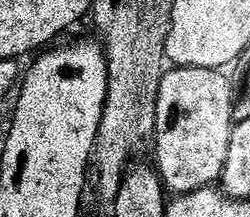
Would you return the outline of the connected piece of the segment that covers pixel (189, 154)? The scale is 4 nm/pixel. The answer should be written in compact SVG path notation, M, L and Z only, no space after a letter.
M177 66L164 72L158 89L154 166L165 192L173 196L213 186L226 165L234 103L232 107L232 83L224 75L223 70Z

